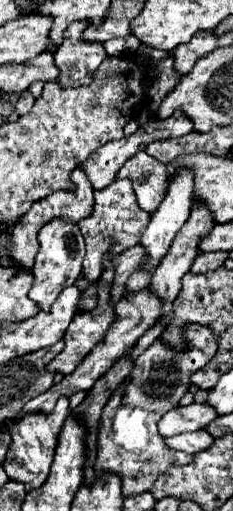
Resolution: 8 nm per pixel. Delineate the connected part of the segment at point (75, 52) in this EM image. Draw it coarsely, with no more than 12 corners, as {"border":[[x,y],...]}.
{"border":[[85,21],[65,29],[53,59],[61,87],[83,87],[107,57],[83,43]]}

